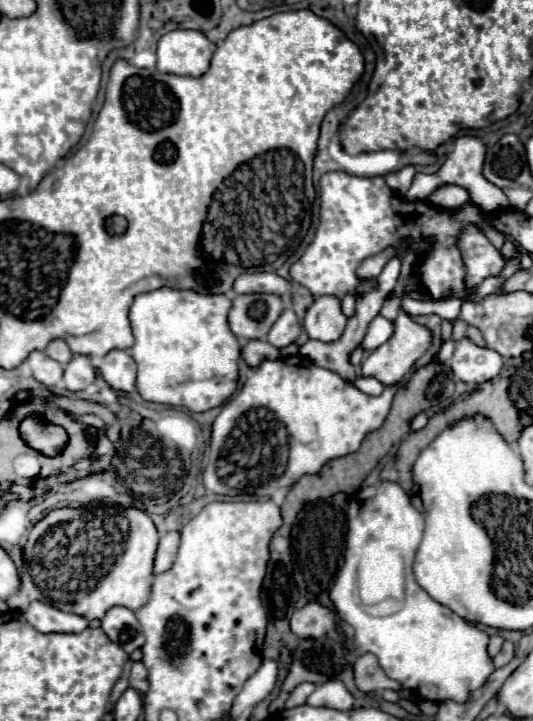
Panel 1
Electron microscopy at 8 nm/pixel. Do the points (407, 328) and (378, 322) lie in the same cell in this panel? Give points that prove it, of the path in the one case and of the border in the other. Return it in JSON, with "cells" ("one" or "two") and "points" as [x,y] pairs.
{"cells":"two","points":[[367,353],[379,348],[394,336],[395,326],[393,321]]}

